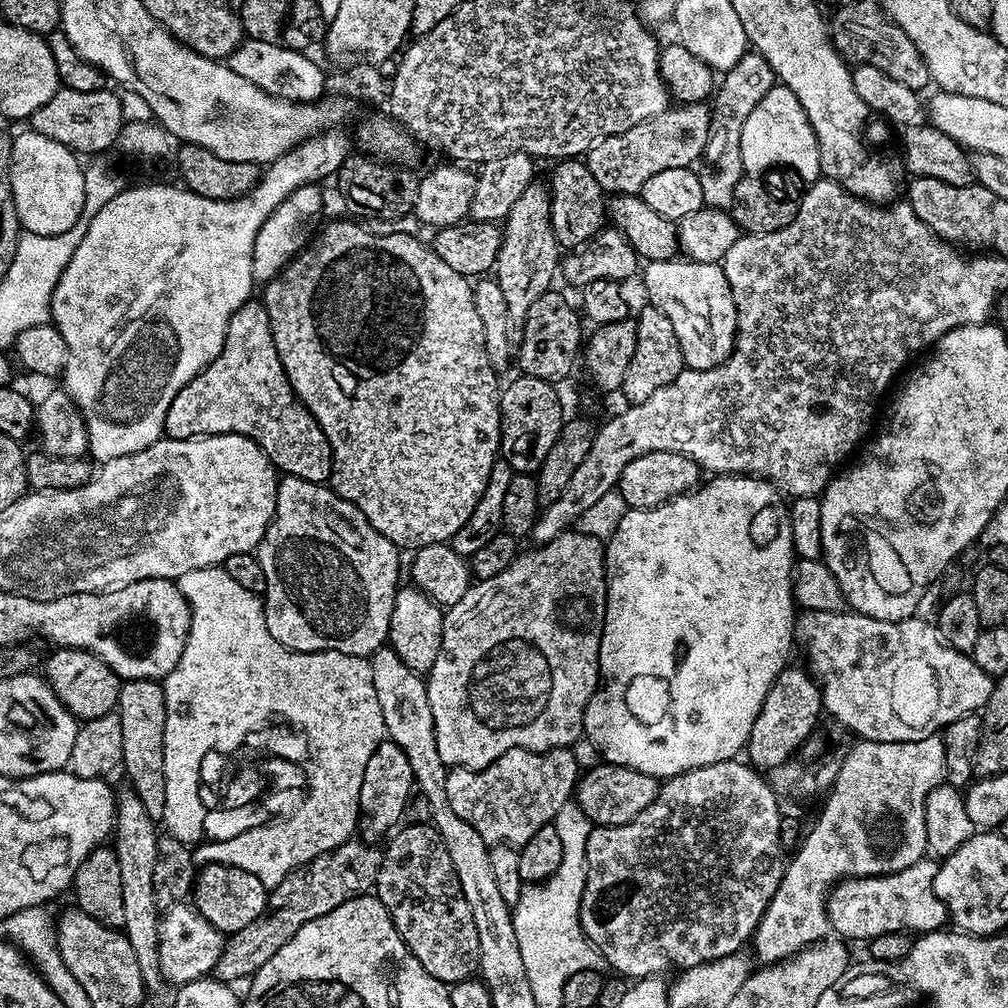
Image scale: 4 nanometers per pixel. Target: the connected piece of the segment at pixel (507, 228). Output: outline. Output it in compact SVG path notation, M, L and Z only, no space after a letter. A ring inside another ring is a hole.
M540 182L526 186L526 190L514 202L508 219L503 221L504 241L496 259L494 278L502 286L506 298L508 323L512 326L523 325L526 314L542 294L552 287L552 279L558 276L562 264L562 249L554 234L552 225L552 193Z

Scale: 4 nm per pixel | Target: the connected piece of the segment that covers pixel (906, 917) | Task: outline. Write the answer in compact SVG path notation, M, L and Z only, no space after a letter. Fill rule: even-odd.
M925 858L914 862L914 866L906 866L906 870L898 870L894 874L886 874L885 876L851 876L849 880L842 880L831 892L828 893L828 923L831 931L837 937L843 938L845 941L864 940L863 942L871 942L876 936L882 934L890 934L891 932L907 932L909 934L923 934L925 932L934 932L943 929L949 923L950 917L946 906L938 898L938 894L934 894L934 878L940 869L939 863L935 859Z

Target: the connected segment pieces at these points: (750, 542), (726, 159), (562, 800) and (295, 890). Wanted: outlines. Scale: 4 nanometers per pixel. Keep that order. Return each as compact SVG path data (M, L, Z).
M716 474L711 479L712 481L709 484L707 482L701 483L695 490L686 492L682 496L675 496L674 499L668 500L665 504L660 504L657 508L629 508L624 513L622 522L618 522L618 530L614 530L614 534L608 537L604 549L604 577L608 583L608 601L606 602L606 614L604 615L604 629L600 639L600 683L584 711L584 736L587 739L592 739L592 744L598 751L604 752L603 759L607 763L625 764L628 768L633 768L642 774L650 774L657 778L677 776L695 768L710 766L714 762L737 759L747 749L750 730L754 730L754 718L758 718L758 714L762 710L762 702L766 702L766 694L770 690L774 678L778 678L780 671L789 663L788 651L794 648L798 605L792 593L792 582L798 557L796 542L792 534L792 513L789 501L786 499L785 493L781 492L771 480L762 480L759 476Z
M748 50L732 69L723 73L722 78L724 81L721 84L719 81L710 100L712 125L698 171L705 205L728 210L732 206L734 186L738 186L738 182L746 174L742 166L742 126L746 126L750 110L754 110L754 106L758 106L758 102L766 98L766 94L777 83L777 78L766 58L755 50Z
M515 748L502 758L495 760L490 766L481 768L448 768L446 778L446 798L450 802L450 808L462 822L470 822L478 834L490 846L495 844L507 844L522 846L542 830L542 826L555 821L558 810L566 806L572 799L576 785L582 775L582 767L576 761L575 751L572 748L551 748L549 752L531 752L525 748Z
M353 838L345 844L339 844L334 850L314 858L303 868L296 868L277 888L271 889L268 898L268 910L264 915L254 918L248 928L231 933L227 937L224 953L218 958L214 969L215 979L225 982L247 981L256 975L306 922L314 922L314 918L322 918L322 914L330 914L342 902L352 900L356 896L371 893L376 886L380 869L381 849L375 848L367 839Z

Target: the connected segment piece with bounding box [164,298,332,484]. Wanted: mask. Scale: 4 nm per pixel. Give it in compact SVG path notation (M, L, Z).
M249 298L240 309L232 315L228 323L228 333L224 339L222 350L211 362L205 366L196 377L191 380L188 385L181 390L174 398L174 402L170 402L170 410L166 414L166 422L164 423L164 436L170 440L195 440L197 436L221 436L227 432L233 432L239 436L250 438L257 444L259 448L264 449L264 453L272 459L273 464L281 473L297 476L303 480L309 480L315 484L324 484L331 481L332 478L332 447L326 438L326 434L320 429L320 424L314 419L312 413L304 407L303 402L296 397L296 392L290 386L290 382L284 373L282 362L278 358L278 350L274 346L274 338L270 330L270 314L266 314L266 306L256 298Z

